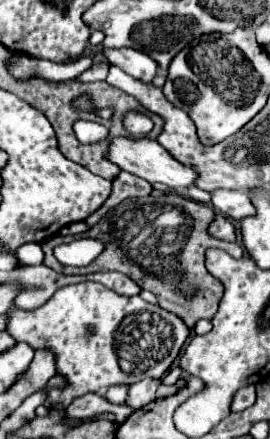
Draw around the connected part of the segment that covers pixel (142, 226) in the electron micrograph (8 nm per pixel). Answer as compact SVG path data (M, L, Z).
M177 197L177 205L185 217L185 225L179 225L175 229L153 229L147 221L143 221L143 215L127 213L127 217L121 217L119 211L105 213L105 219L91 227L88 232L107 232L101 235L101 241L105 243L105 251L87 267L65 267L61 265L53 253L51 247L61 243L68 243L78 238L85 238L86 233L77 236L61 236L55 234L41 243L45 259L43 265L55 269L57 273L65 275L85 275L85 273L97 273L97 271L119 271L127 277L131 277L141 289L147 289L161 297L161 309L175 313L181 317L181 321L193 329L193 325L199 319L211 319L217 313L219 301L223 297L223 285L217 281L203 265L205 251L211 247L225 249L231 257L239 259L243 255L243 247L239 243L225 243L217 241L215 237L209 237L207 227L209 221L213 221L215 211L207 205L195 203L191 199Z

